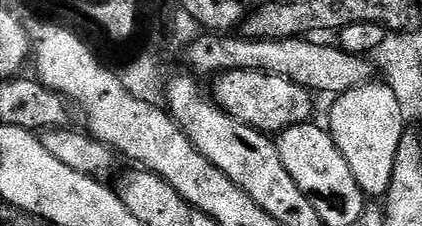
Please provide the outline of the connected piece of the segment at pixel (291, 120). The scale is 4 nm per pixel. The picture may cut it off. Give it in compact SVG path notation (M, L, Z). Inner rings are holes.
M229 71L214 78L213 100L228 115L268 135L278 135L290 125L306 125L312 120L312 94L285 77L257 71Z

